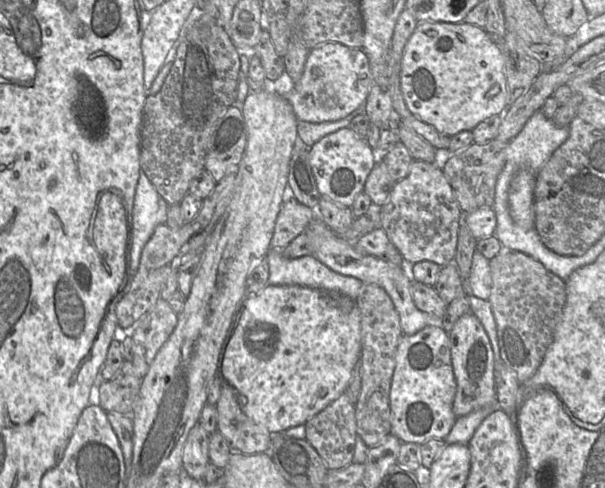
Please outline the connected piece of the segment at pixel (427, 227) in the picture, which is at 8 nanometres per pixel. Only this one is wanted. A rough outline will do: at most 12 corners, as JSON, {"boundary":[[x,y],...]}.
{"boundary":[[413,160],[379,210],[408,265],[454,263],[463,212]]}

